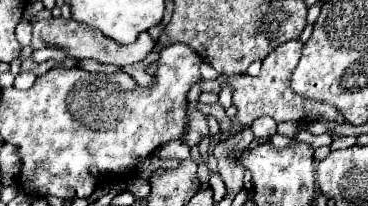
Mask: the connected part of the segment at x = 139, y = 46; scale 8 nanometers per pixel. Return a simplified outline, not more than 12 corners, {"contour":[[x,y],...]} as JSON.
{"contour":[[34,22],[32,48],[54,46],[76,60],[128,66],[156,46],[148,32],[132,44],[78,24]]}

